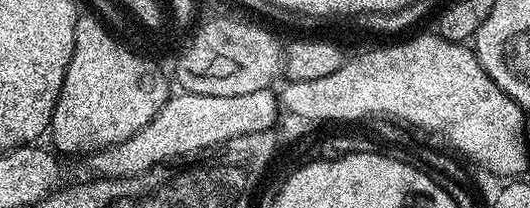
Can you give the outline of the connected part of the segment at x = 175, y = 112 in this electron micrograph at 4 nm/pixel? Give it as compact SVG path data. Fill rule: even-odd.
M273 89L248 92L247 95L206 96L185 92L175 93L164 104L157 116L140 132L115 146L89 155L90 174L100 178L131 178L154 166L178 160L181 154L194 154L197 150L209 151L224 140L248 136L252 132L274 130L280 98Z

